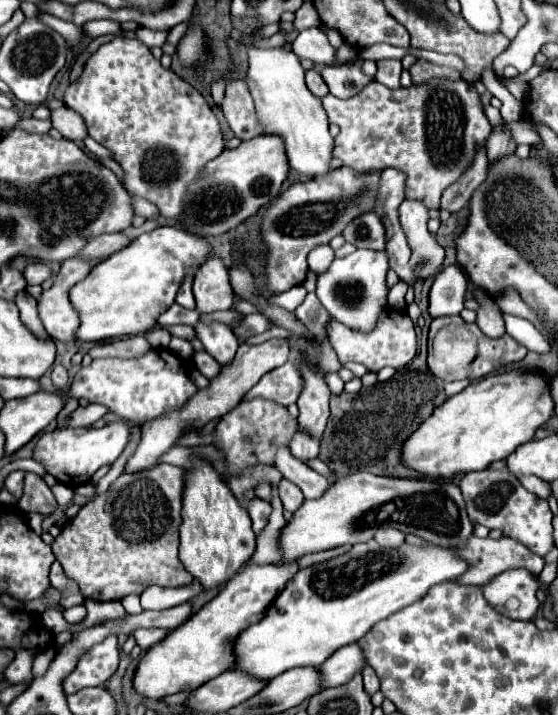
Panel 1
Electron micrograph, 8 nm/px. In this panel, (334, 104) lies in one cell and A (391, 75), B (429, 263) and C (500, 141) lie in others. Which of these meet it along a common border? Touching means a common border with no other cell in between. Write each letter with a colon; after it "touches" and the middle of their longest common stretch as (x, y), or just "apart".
A: touches (386, 86)
B: touches (419, 199)
C: touches (488, 138)

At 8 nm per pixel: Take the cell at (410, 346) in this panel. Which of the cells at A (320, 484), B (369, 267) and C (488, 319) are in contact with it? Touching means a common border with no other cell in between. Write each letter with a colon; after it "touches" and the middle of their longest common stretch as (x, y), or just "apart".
A: apart
B: touches (360, 331)
C: apart

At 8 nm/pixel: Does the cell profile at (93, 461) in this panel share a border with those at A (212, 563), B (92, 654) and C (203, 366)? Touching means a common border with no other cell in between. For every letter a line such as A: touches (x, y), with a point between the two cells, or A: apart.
A: apart
B: apart
C: apart

